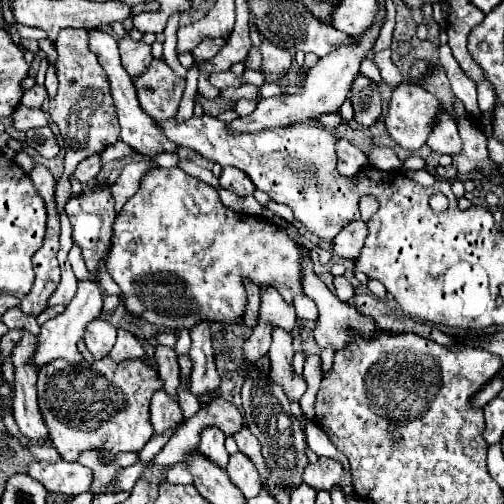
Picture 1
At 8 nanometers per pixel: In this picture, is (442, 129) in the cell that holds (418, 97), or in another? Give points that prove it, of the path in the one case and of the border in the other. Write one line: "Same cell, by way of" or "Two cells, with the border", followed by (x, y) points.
Two cells, with the border (426, 145), (428, 135), (430, 134), (430, 129), (434, 124), (434, 119), (436, 119), (437, 114), (440, 112), (440, 109), (442, 109)

